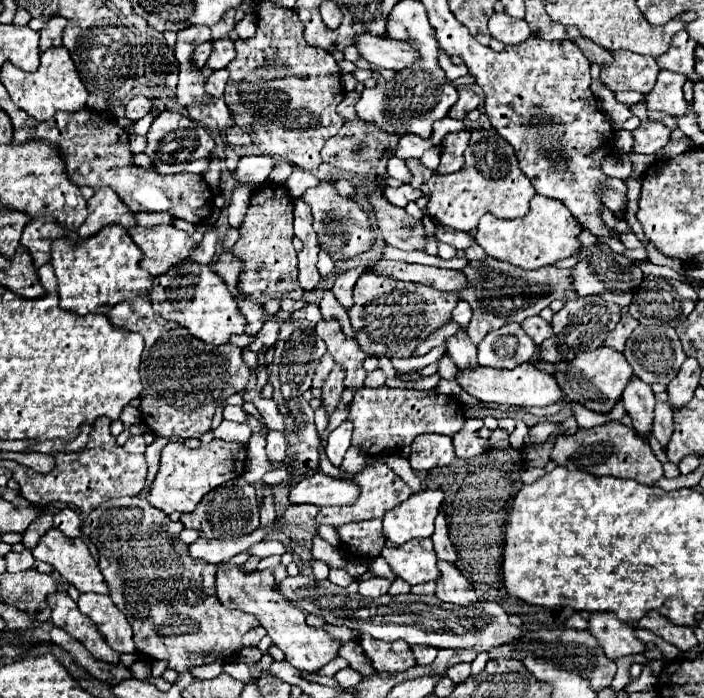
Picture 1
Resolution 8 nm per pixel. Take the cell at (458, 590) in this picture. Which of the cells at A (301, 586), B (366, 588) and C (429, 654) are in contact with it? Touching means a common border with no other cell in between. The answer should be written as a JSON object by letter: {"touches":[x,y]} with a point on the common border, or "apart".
{"A":{"touches":[454,603]},"B":"apart","C":"apart"}

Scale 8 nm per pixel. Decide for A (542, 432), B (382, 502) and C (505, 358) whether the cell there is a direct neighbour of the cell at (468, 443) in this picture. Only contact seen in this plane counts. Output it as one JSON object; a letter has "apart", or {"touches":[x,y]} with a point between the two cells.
{"A":"apart","B":"apart","C":"apart"}

